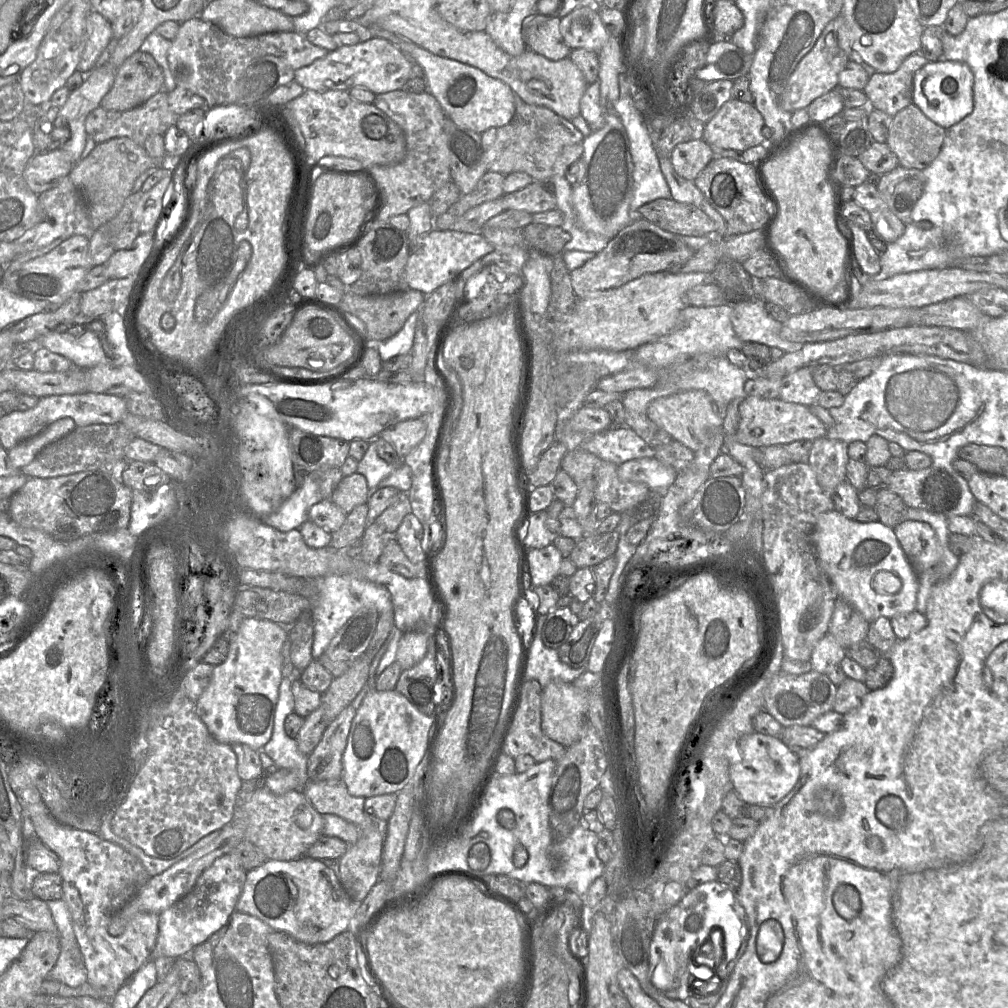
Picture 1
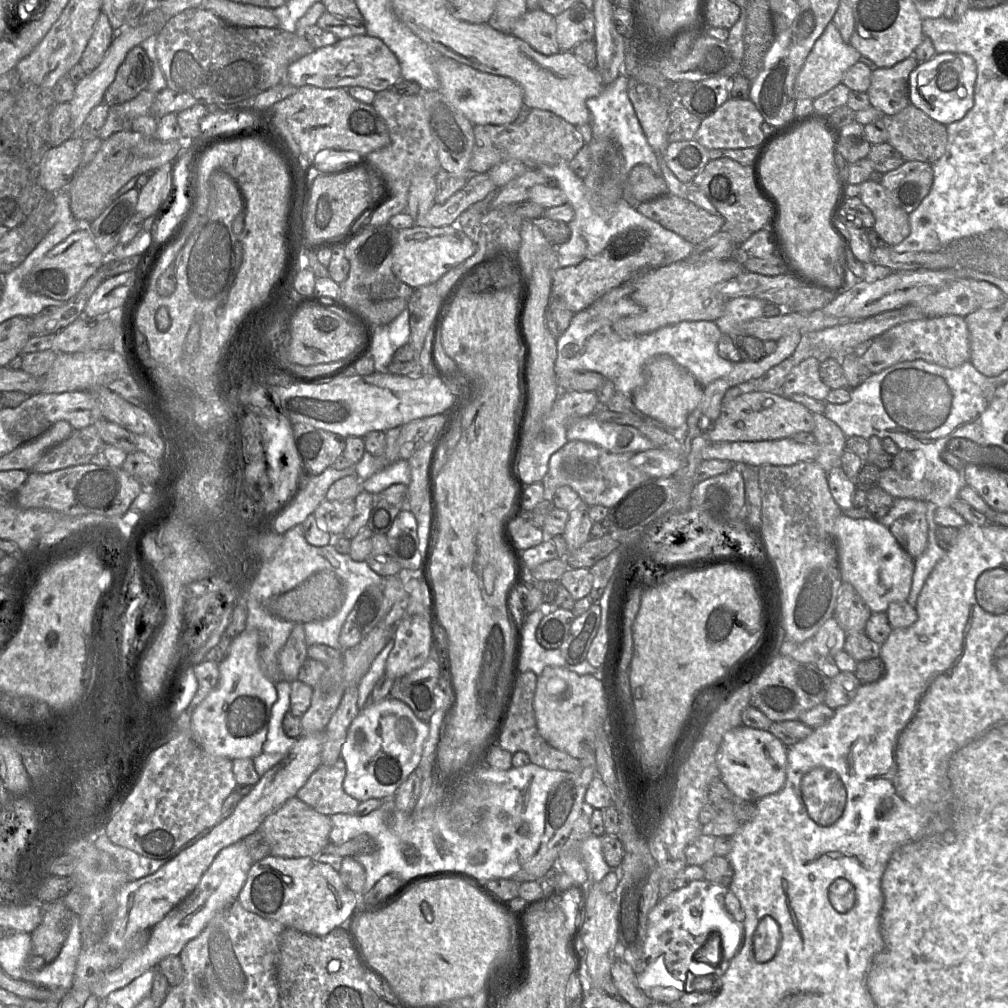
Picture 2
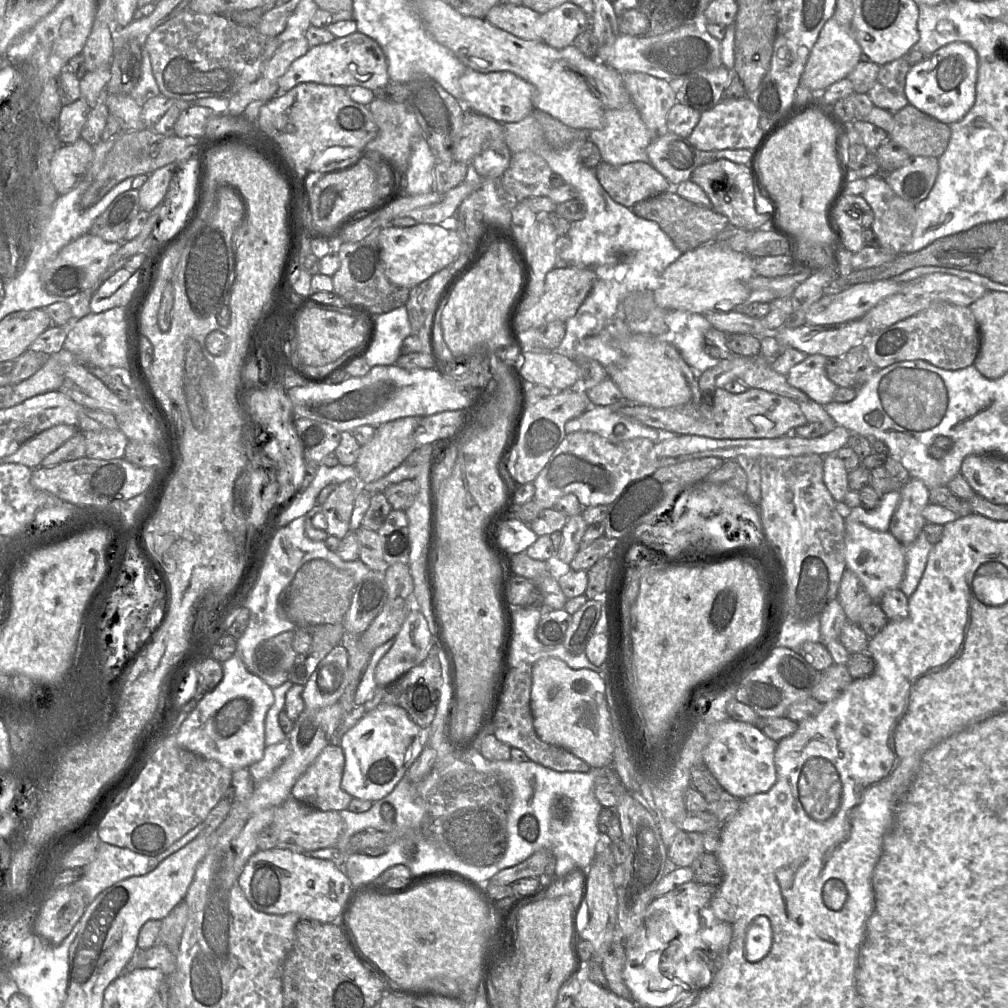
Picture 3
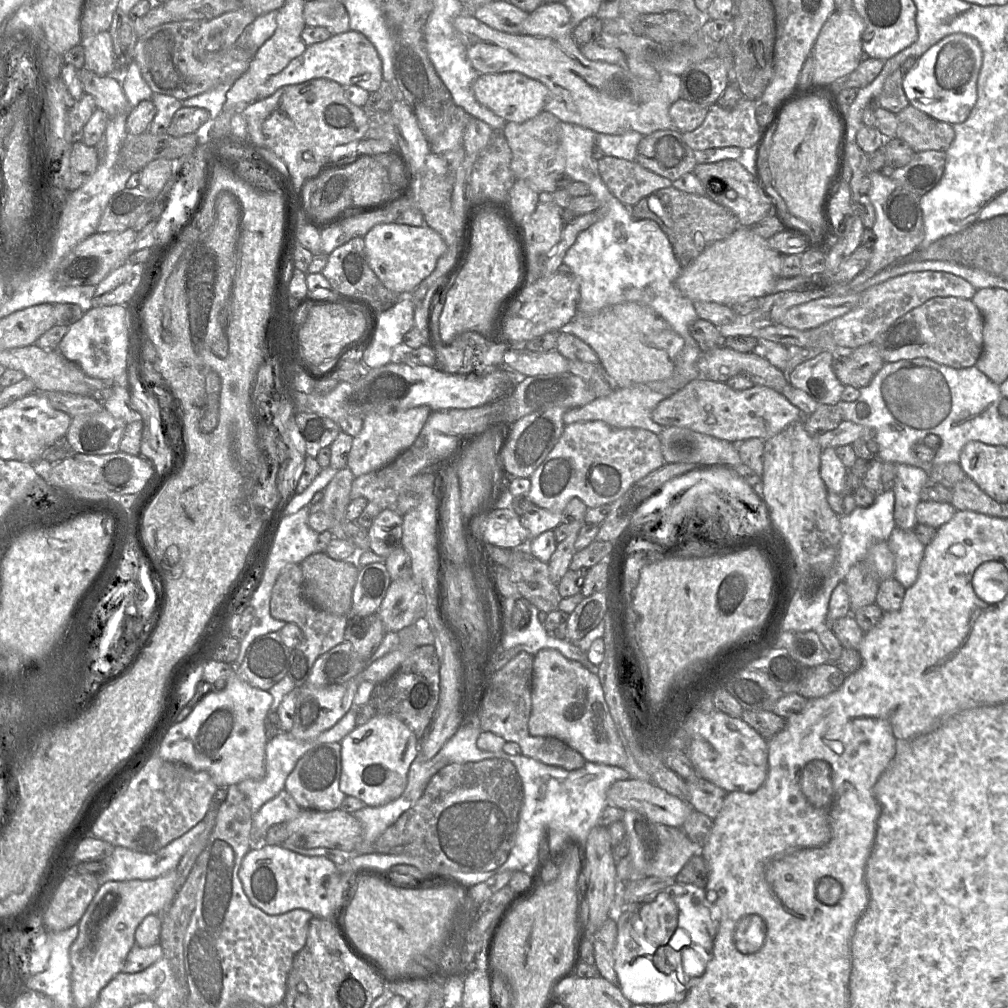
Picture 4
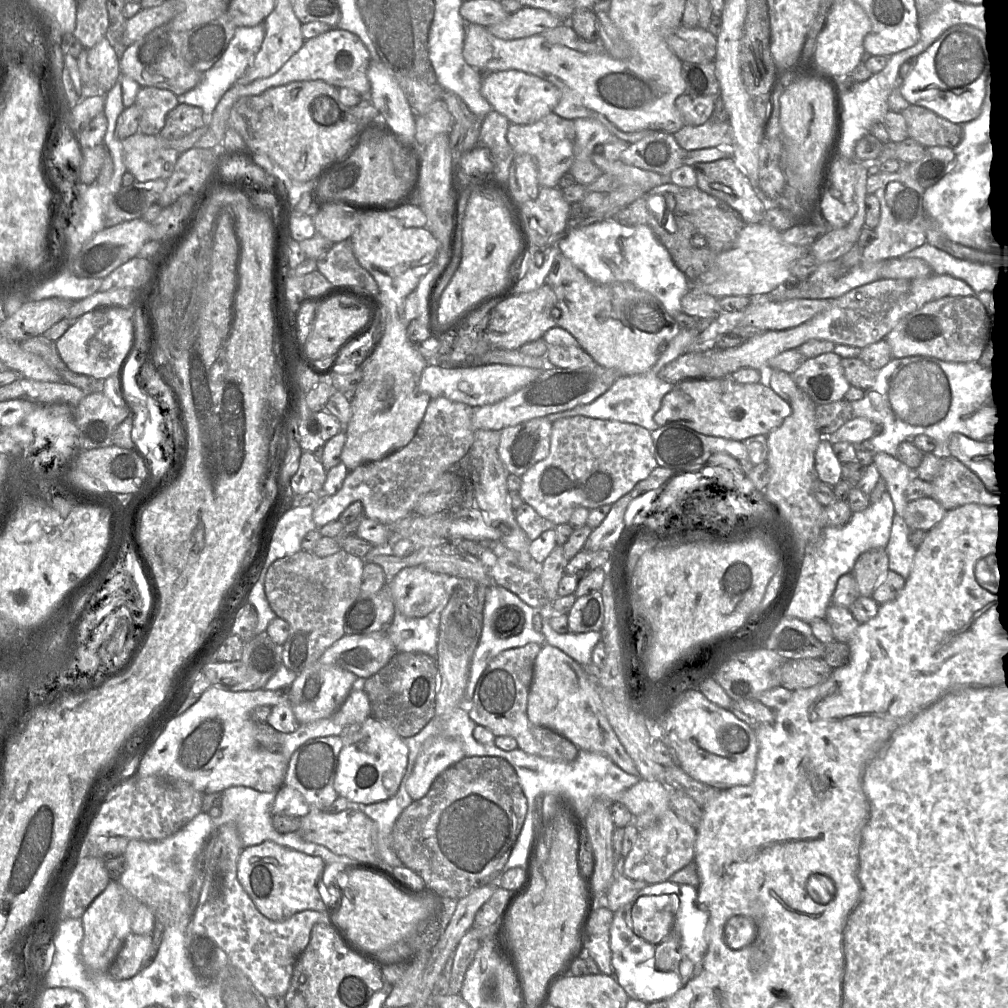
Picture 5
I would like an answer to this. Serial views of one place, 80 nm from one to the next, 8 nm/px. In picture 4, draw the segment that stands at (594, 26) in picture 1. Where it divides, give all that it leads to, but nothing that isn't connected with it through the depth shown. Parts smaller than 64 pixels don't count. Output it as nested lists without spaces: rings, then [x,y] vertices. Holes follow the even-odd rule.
[[[562,2],[544,3],[529,13],[520,26],[520,35],[556,39],[573,31],[571,15]]]

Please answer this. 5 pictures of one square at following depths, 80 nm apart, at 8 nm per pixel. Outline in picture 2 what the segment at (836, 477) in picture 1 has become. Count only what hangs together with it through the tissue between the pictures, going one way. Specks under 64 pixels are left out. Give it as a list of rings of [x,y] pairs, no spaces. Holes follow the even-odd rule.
[[[813,413],[815,442],[819,452],[815,461],[826,474],[835,467],[841,466],[841,457],[846,450],[846,435],[840,427],[824,413]]]

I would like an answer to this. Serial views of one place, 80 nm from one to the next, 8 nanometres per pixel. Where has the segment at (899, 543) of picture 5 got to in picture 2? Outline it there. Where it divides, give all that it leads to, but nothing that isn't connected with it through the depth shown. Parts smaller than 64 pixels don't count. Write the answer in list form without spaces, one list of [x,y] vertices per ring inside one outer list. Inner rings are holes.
[[[934,530],[928,531],[928,544],[922,555],[914,559],[914,574],[912,586],[907,601],[915,608],[916,602],[927,578],[932,572],[935,565],[945,554],[945,550],[941,548],[936,540]]]

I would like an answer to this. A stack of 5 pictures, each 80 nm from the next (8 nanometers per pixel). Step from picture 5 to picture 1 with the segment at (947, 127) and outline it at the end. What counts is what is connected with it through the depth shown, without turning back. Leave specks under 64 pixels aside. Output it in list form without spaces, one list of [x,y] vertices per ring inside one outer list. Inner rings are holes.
[[[911,103],[893,116],[886,143],[896,154],[899,166],[924,170],[939,155],[944,138],[945,128],[933,122]]]

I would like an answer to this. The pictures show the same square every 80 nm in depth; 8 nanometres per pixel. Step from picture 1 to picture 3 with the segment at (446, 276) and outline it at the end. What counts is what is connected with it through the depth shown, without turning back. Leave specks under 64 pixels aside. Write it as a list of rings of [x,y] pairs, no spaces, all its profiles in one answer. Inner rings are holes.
[[[438,224],[389,225],[379,231],[379,248],[387,278],[393,284],[410,289],[451,264],[461,251],[461,239],[456,230]]]

